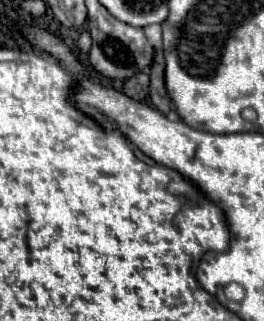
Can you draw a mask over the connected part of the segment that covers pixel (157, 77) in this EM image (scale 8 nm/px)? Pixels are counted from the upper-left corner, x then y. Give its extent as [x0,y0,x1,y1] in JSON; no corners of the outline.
[149,49,171,113]

